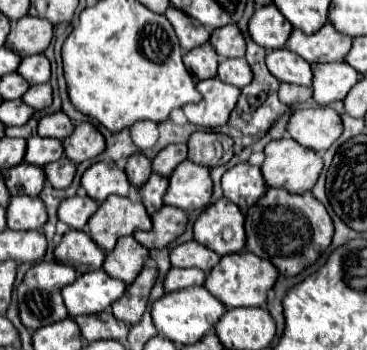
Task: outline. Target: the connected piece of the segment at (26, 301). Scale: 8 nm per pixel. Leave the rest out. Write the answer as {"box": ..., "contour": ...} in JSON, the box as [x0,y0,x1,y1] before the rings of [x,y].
{"box":[16,261,76,331],"contour":[[[40,261],[36,265],[32,265],[22,283],[16,287],[16,295],[18,295],[18,317],[20,317],[20,323],[34,331],[34,329],[40,329],[48,323],[56,323],[56,321],[62,321],[68,311],[64,307],[64,301],[62,301],[62,287],[64,285],[70,285],[72,281],[76,279],[76,271],[70,267],[70,265],[64,265],[64,263],[58,263],[58,261]]]}

